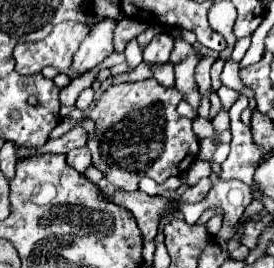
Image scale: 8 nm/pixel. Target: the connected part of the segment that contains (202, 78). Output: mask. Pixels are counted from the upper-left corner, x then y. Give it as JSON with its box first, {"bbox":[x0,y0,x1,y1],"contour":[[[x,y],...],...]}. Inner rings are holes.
{"bbox":[194,56,214,96],"contour":[[[206,56],[206,58],[202,58],[202,60],[198,62],[198,66],[196,66],[194,78],[196,78],[196,84],[200,86],[202,96],[210,95],[210,66],[212,66],[212,64],[214,64],[214,58],[212,58],[212,56]]]}

